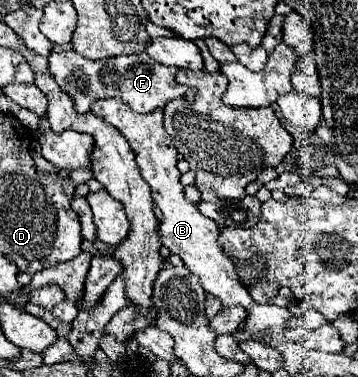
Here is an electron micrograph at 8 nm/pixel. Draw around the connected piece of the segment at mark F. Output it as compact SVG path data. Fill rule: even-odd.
M69 50L49 54L49 72L55 82L73 98L73 108L79 114L91 112L91 102L97 98L113 98L119 96L125 104L129 104L135 112L153 112L163 108L167 102L185 96L187 88L175 82L177 68L167 68L163 64L153 62L145 52L133 56L115 56L105 60L87 60L81 54Z

